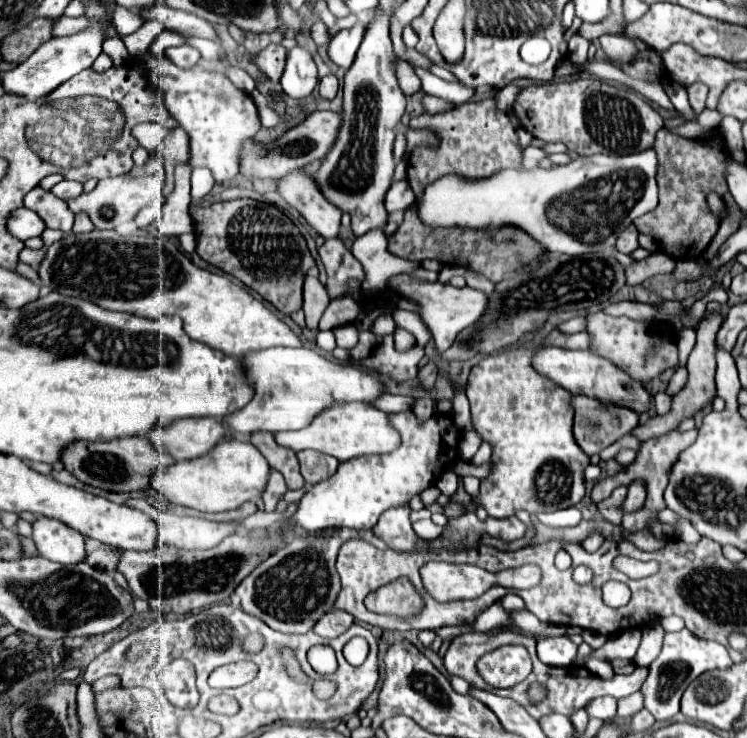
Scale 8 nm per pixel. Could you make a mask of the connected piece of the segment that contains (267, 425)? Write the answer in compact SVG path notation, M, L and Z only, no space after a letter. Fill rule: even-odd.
M271 347L267 351L253 351L241 361L249 383L253 383L253 399L241 411L223 419L223 423L239 435L249 437L253 431L287 431L303 429L317 413L335 401L373 401L383 393L377 373L357 365L345 365L323 357L321 353L305 347Z

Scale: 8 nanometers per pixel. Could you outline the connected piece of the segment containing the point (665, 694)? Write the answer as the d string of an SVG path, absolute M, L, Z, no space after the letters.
M681 629L677 633L667 633L663 641L663 649L659 657L649 665L649 675L641 687L641 695L645 699L645 709L657 721L671 721L679 713L679 699L687 685L705 671L725 669L731 665L729 653L721 643L705 641L695 637L689 629Z

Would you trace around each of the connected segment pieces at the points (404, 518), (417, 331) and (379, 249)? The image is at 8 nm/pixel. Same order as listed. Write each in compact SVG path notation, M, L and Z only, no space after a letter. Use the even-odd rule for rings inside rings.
M393 507L383 511L379 523L373 527L375 535L381 537L389 549L395 551L427 551L427 541L419 539L409 521L409 507Z
M397 309L397 311L393 313L393 319L395 319L397 327L401 327L401 329L409 331L411 335L415 335L415 339L417 339L417 345L425 347L425 345L427 345L427 343L431 341L431 335L429 335L427 327L423 325L421 317L419 317L419 315L415 315L413 311L405 311L405 309Z
M369 231L353 241L351 253L363 265L365 279L363 279L363 293L369 297L381 297L383 285L387 285L391 275L409 273L421 267L419 261L407 261L391 251L387 251L387 237L383 231Z

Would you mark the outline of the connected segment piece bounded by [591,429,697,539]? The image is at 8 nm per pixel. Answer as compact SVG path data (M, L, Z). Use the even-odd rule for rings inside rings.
M693 429L693 431L671 431L671 433L663 435L663 437L649 439L649 441L645 441L645 443L641 443L639 449L637 449L637 459L635 459L629 467L621 469L617 475L603 477L603 479L599 479L599 481L595 483L595 487L591 489L591 501L593 501L593 503L599 503L599 501L607 499L615 487L621 487L621 485L629 487L633 481L641 481L641 483L645 485L645 491L647 491L645 503L643 503L641 509L637 509L637 511L633 511L633 513L627 513L627 515L623 517L623 527L625 527L627 531L631 531L631 533L633 533L633 531L639 531L639 529L649 529L657 539L669 539L669 537L673 535L673 527L659 521L659 511L665 509L663 491L665 491L667 483L669 483L669 471L671 471L673 463L679 459L679 453L685 451L687 447L691 447L691 445L695 443L695 439L697 439L697 431Z

